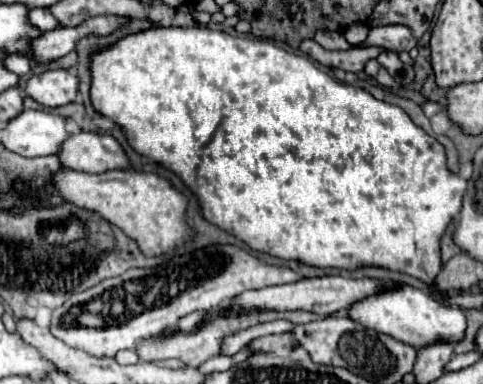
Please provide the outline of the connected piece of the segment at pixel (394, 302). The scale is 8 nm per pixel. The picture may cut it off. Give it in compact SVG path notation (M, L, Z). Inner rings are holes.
M403 285L401 289L395 289L395 291L383 291L379 295L373 295L355 303L355 307L349 309L349 317L369 329L391 335L397 341L403 341L417 349L427 347L431 343L439 343L439 341L457 343L465 337L465 329L467 329L467 319L463 309L443 305L437 299L429 297L427 291L421 291L409 285Z

